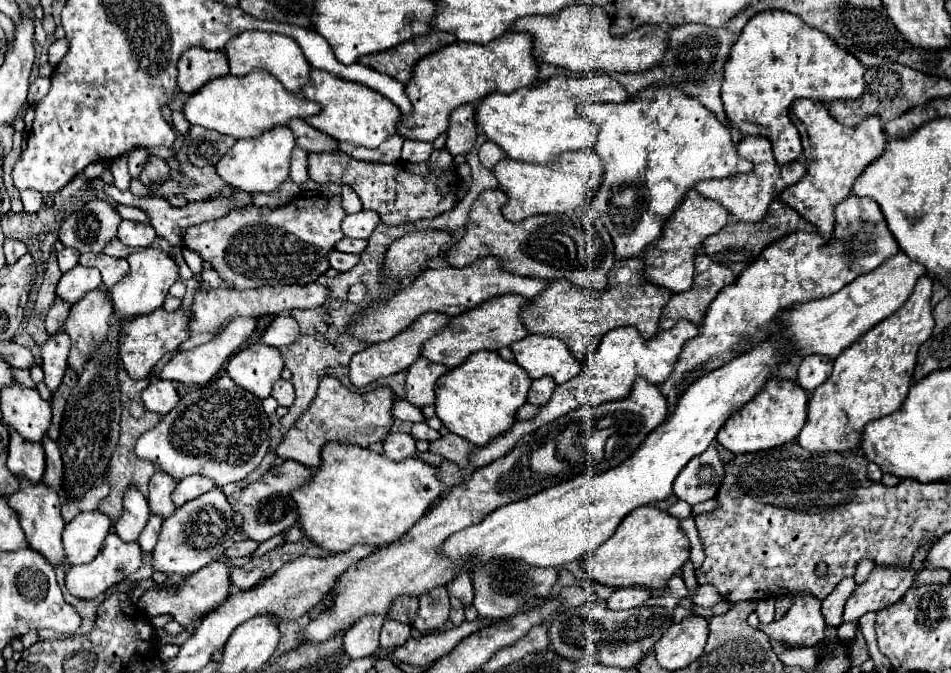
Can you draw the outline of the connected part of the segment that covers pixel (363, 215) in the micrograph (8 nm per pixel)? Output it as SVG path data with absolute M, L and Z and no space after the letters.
M362 210L356 214L348 214L344 218L342 232L344 232L344 236L350 236L350 238L368 238L372 234L372 230L378 226L378 222L380 220L378 220L376 212Z

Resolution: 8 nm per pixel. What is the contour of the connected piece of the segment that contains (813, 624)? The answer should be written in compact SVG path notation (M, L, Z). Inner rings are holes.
M794 594L792 606L782 620L758 626L766 636L784 640L790 646L816 646L824 638L824 628L820 600L812 594Z

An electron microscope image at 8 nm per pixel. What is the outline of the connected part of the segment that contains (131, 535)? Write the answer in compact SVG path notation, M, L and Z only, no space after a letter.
M130 484L128 492L124 492L124 512L122 512L120 520L114 524L116 534L122 540L136 542L140 532L144 530L144 524L148 522L148 516L150 516L148 500L136 488L136 484Z

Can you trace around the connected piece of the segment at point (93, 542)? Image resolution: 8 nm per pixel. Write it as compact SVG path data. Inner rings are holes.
M100 510L80 512L72 522L66 524L64 542L64 564L86 564L102 548L106 534L112 530L112 522Z

